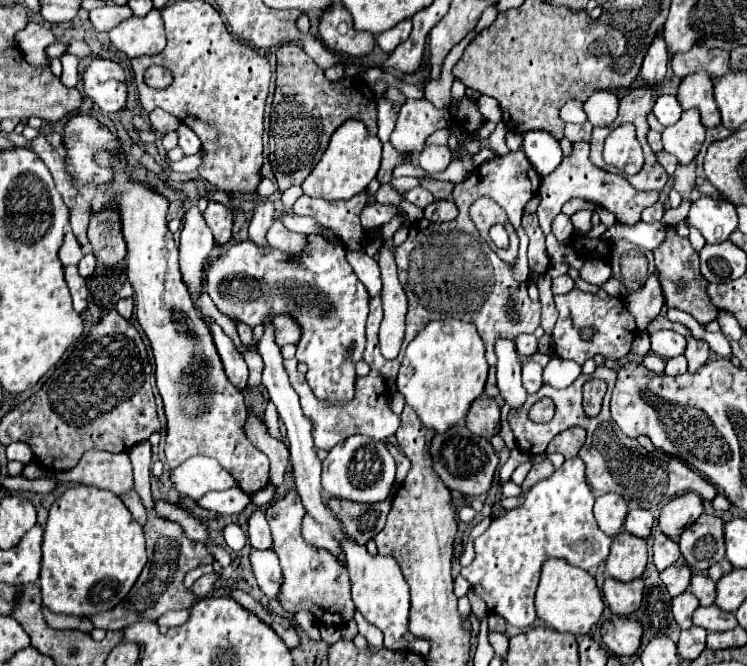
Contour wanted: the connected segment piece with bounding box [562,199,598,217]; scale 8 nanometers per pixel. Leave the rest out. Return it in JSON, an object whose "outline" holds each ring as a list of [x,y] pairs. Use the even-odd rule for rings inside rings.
{"outline":[[[570,199],[564,207],[562,207],[562,213],[564,215],[574,215],[576,211],[580,211],[580,209],[590,209],[590,211],[594,211],[598,205],[594,205],[594,203],[590,203],[590,201],[582,201],[582,199]]]}

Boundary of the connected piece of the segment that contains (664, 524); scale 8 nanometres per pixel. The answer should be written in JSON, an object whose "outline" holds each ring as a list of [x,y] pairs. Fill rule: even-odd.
{"outline":[[[684,493],[676,497],[668,505],[662,507],[658,517],[658,527],[664,535],[678,537],[684,529],[688,529],[702,515],[702,499],[694,493]]]}

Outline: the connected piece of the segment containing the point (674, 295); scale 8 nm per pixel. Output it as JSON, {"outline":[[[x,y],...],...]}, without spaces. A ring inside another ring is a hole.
{"outline":[[[666,227],[666,237],[664,241],[652,251],[654,253],[654,263],[656,263],[656,273],[658,281],[662,287],[664,303],[668,309],[676,307],[686,313],[690,313],[700,325],[706,325],[716,319],[718,309],[712,305],[710,295],[706,293],[708,281],[702,277],[700,267],[698,267],[698,253],[692,249],[688,237],[680,237],[674,227]]]}

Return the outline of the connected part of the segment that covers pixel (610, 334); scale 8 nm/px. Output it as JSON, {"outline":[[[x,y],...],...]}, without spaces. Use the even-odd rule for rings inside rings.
{"outline":[[[572,289],[566,295],[554,295],[554,303],[558,309],[558,321],[556,321],[552,339],[554,339],[554,353],[558,357],[572,359],[584,365],[584,361],[592,359],[596,353],[614,361],[624,359],[628,355],[632,339],[636,335],[636,321],[628,313],[622,297],[608,295],[606,291],[584,293],[580,289]],[[586,327],[594,331],[590,339],[582,337],[582,329]]]}

